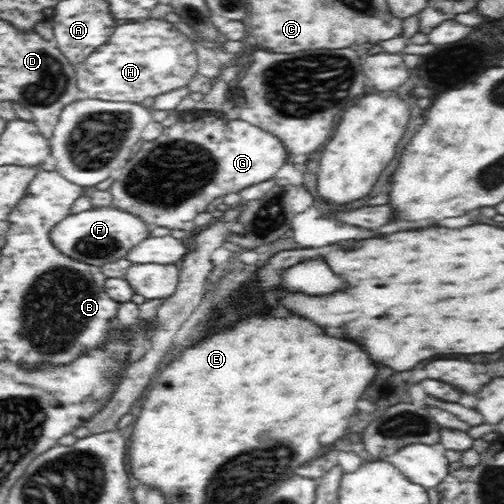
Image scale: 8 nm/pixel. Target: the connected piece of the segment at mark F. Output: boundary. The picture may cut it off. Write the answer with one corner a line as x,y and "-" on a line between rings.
114,206
110,208
92,208
80,214
70,214
56,228
51,230
52,242
70,258
97,267
108,262
116,262
120,258
127,258
127,254
137,244
150,238
150,224
131,212
120,210

